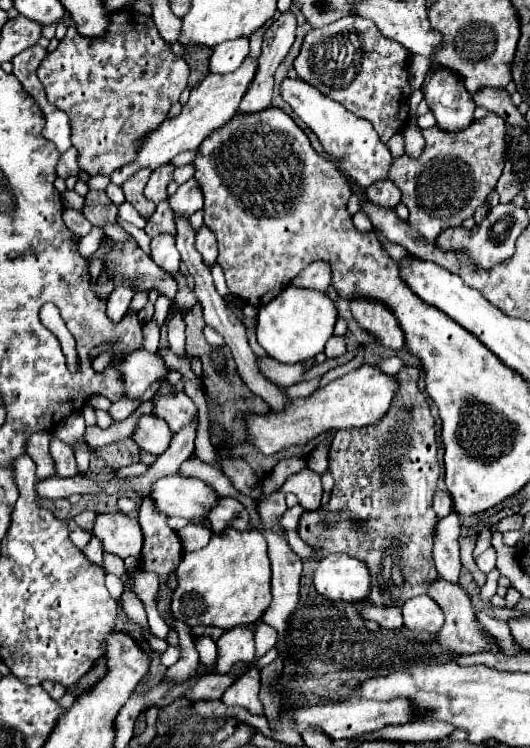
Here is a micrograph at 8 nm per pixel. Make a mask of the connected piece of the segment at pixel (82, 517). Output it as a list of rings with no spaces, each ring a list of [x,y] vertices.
[[[84,510],[84,512],[78,514],[74,520],[76,520],[76,524],[78,524],[82,530],[92,532],[92,526],[94,526],[96,516],[98,516],[98,512],[94,512],[94,510]]]

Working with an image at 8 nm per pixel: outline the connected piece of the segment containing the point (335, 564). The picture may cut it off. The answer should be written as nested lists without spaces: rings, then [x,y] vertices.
[[[342,552],[322,558],[314,572],[314,586],[318,594],[328,600],[364,600],[370,594],[370,584],[372,580],[366,564]]]

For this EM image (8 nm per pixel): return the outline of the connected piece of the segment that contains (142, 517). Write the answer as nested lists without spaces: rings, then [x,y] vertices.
[[[142,500],[138,522],[144,532],[144,548],[142,548],[142,562],[144,570],[156,572],[160,576],[160,594],[158,594],[158,610],[164,612],[170,608],[170,590],[166,588],[166,578],[172,570],[176,570],[182,558],[182,544],[178,534],[168,526],[168,518],[150,504],[150,500]]]

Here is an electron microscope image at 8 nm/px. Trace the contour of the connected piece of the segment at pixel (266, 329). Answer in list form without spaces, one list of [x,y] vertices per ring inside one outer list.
[[[286,286],[280,296],[258,310],[258,344],[282,364],[296,364],[306,358],[314,358],[324,350],[324,344],[334,334],[338,320],[338,308],[326,292],[314,292],[310,288]]]

